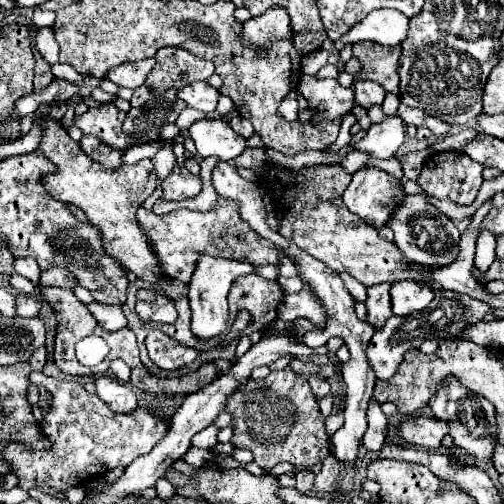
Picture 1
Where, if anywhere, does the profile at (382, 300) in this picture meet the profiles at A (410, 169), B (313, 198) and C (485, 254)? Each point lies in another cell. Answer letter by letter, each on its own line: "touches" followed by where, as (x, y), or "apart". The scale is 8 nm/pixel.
A: apart
B: touches (378, 284)
C: apart

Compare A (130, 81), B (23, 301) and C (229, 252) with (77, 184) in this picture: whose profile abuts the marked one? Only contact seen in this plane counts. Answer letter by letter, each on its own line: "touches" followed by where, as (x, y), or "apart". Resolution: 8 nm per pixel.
A: apart
B: apart
C: touches (150, 242)

